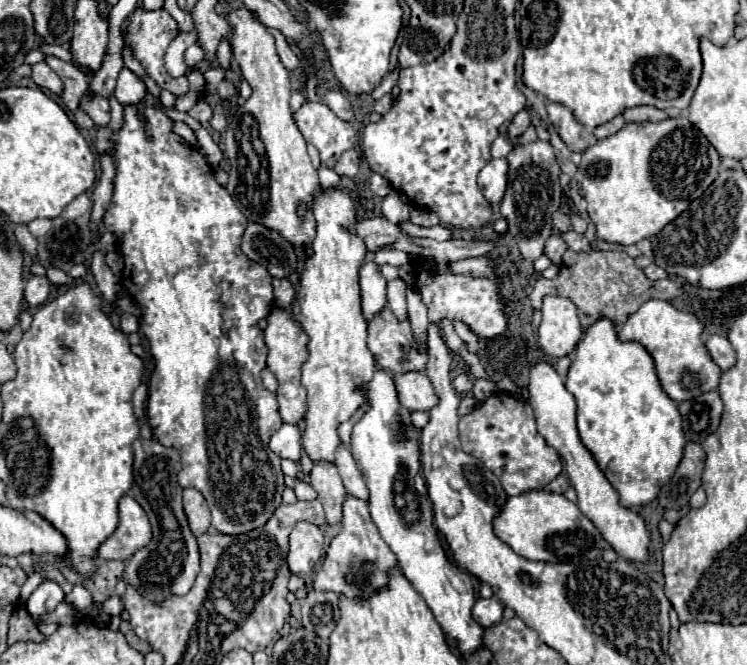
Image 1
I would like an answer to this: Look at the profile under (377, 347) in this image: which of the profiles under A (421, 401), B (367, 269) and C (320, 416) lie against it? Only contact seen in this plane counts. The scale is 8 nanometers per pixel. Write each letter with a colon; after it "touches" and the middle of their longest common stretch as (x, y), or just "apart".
A: touches (408, 372)
B: touches (377, 313)
C: touches (367, 345)

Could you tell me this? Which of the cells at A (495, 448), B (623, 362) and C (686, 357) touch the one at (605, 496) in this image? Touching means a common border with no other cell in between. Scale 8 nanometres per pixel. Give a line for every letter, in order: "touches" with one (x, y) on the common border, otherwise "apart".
A: touches (545, 438)
B: touches (591, 452)
C: apart

